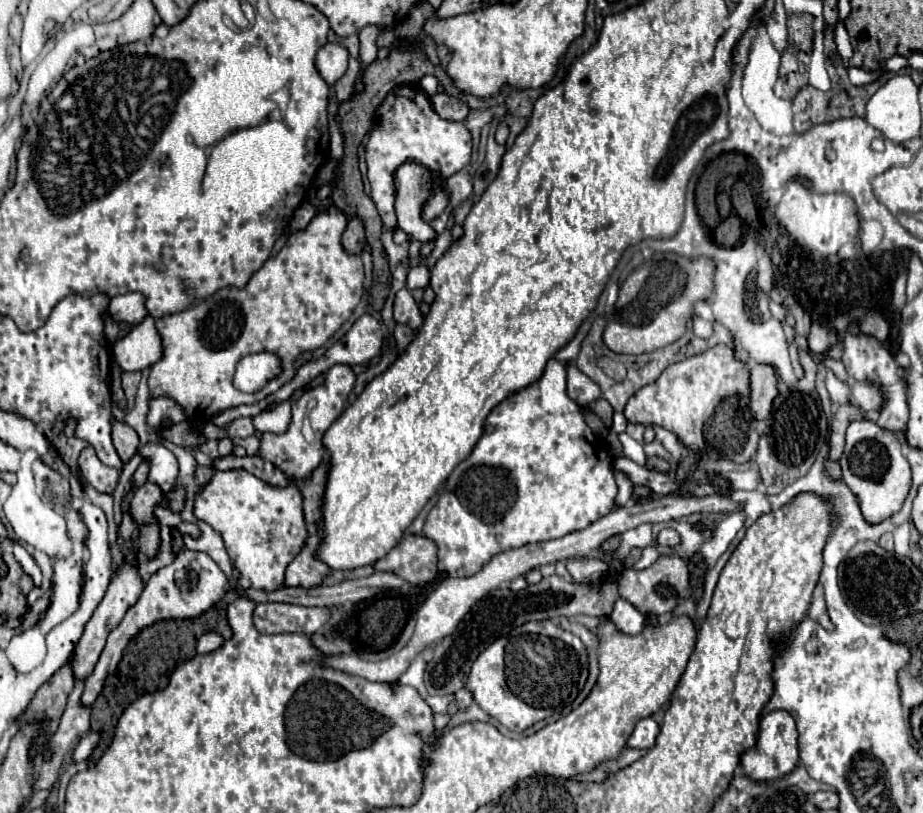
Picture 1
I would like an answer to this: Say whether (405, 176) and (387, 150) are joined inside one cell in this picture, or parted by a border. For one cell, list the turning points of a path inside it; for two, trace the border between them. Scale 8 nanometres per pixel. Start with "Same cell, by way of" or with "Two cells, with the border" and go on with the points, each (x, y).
Two cells, with the border (395, 202), (394, 173), (403, 162), (419, 162), (420, 165), (424, 166), (424, 169), (432, 170), (433, 173)

